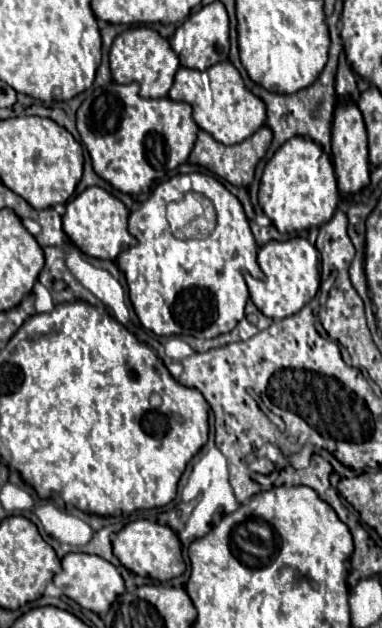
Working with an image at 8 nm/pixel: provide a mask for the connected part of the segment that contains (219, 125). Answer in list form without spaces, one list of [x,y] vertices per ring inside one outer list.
[[[179,68],[167,96],[191,104],[199,128],[209,132],[221,144],[239,144],[265,124],[265,104],[245,88],[237,68],[209,68],[203,72]]]

